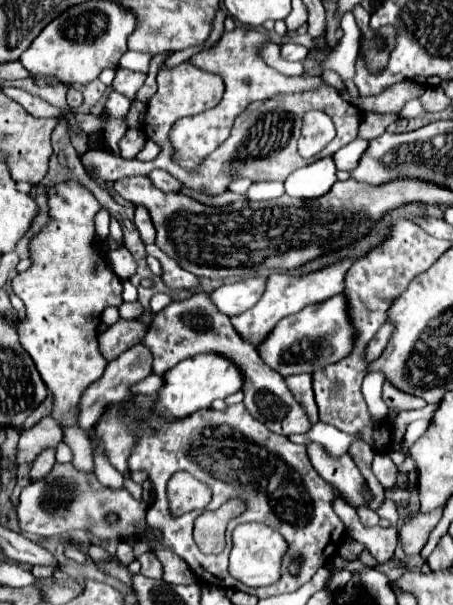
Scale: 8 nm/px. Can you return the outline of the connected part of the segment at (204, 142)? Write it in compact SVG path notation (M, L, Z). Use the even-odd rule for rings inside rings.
M237 26L233 32L225 32L215 48L211 48L207 52L199 52L197 56L189 58L189 62L195 64L197 68L219 74L225 82L225 94L213 110L207 110L197 116L181 118L173 124L169 138L171 138L171 146L173 146L173 160L181 168L185 168L189 172L197 172L199 166L203 164L203 160L207 158L207 154L211 154L223 140L229 138L229 132L233 128L235 118L251 102L267 100L279 92L317 90L317 82L321 82L319 76L303 76L303 78L301 76L285 76L285 74L273 70L271 66L267 66L257 54L259 44L263 44L263 42L267 42L265 34L259 34L259 32L245 28L245 26Z

